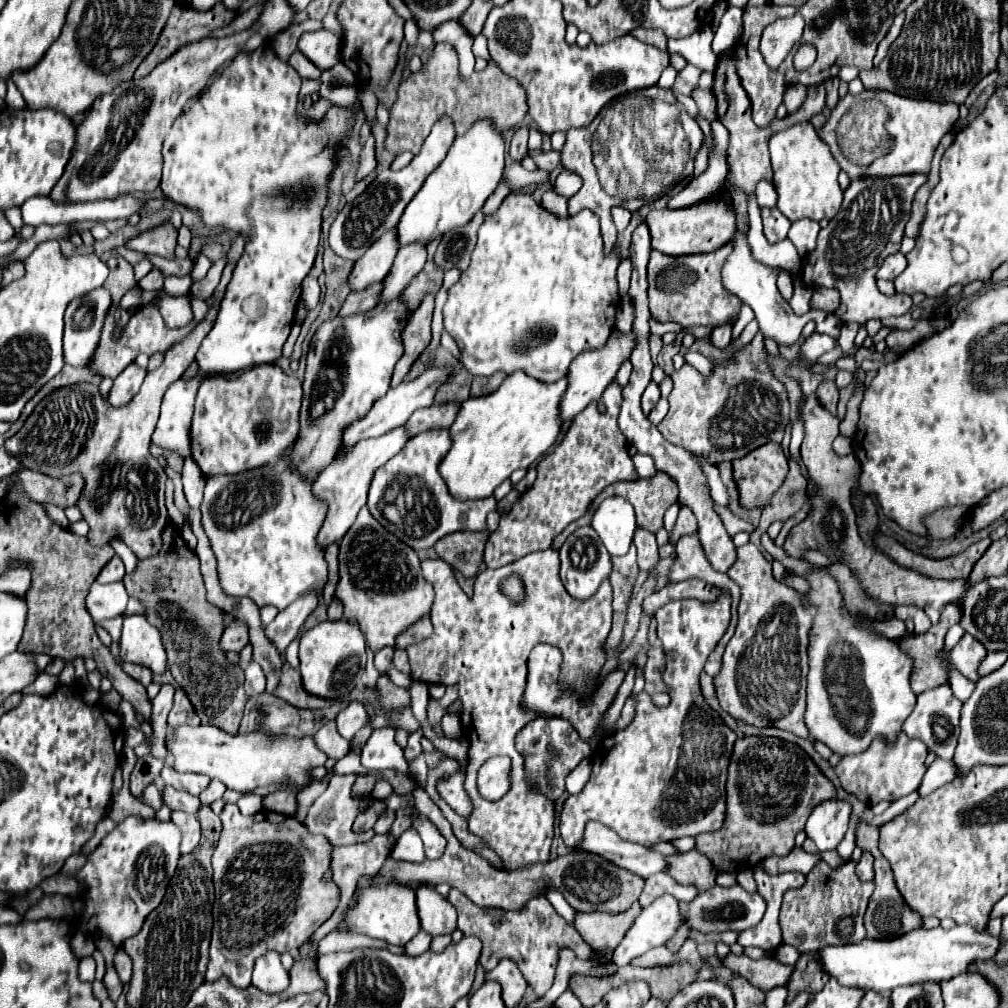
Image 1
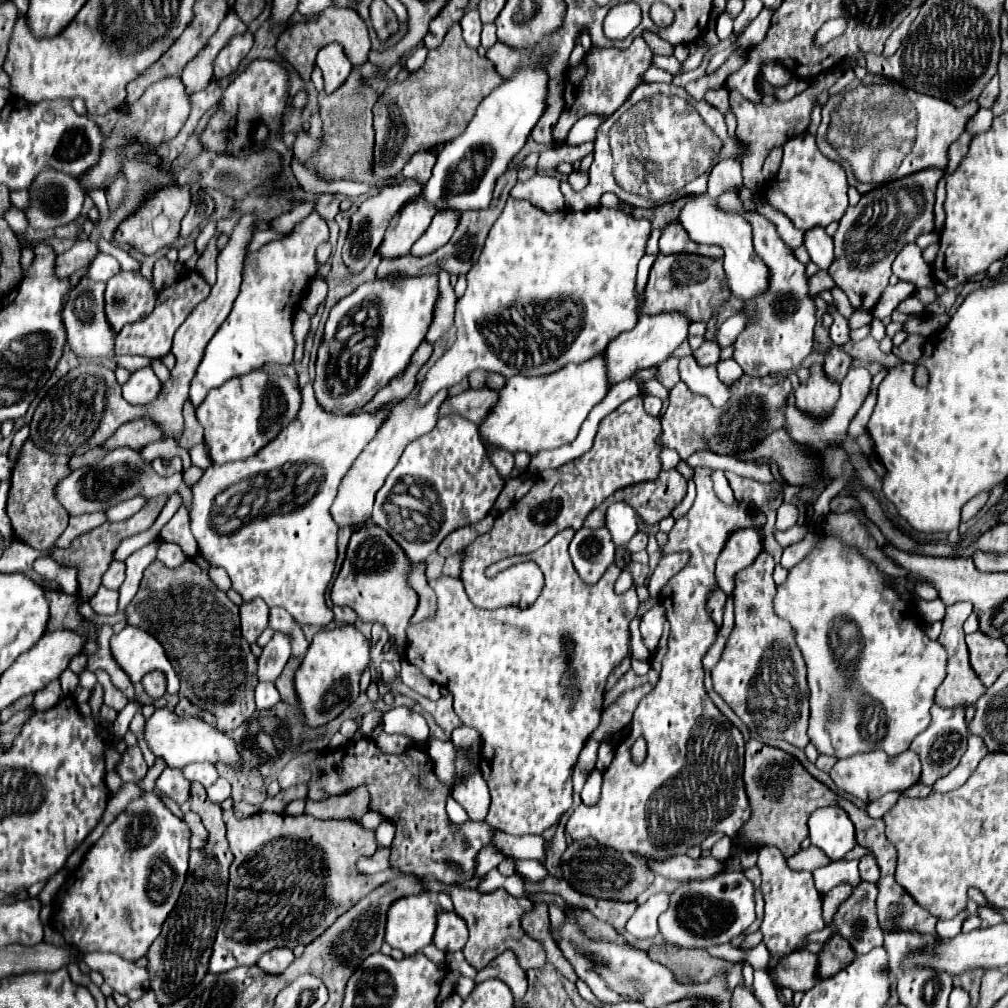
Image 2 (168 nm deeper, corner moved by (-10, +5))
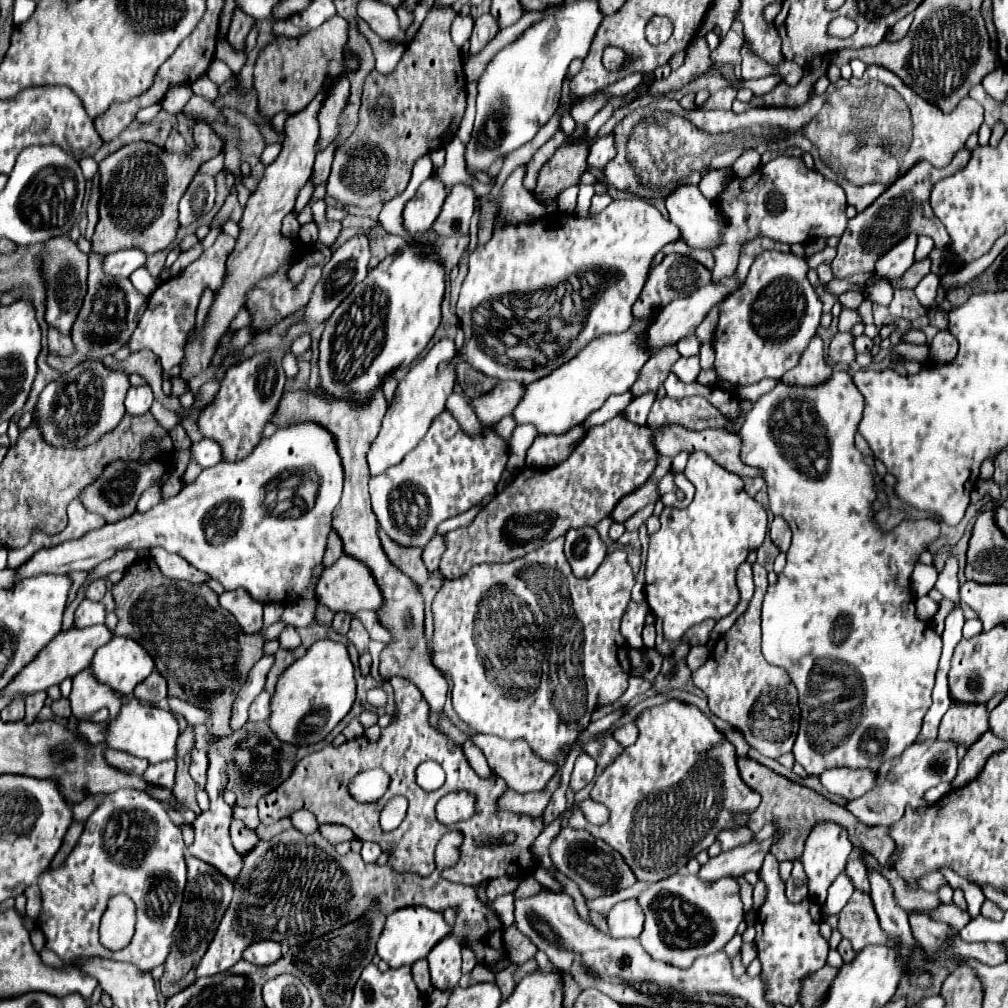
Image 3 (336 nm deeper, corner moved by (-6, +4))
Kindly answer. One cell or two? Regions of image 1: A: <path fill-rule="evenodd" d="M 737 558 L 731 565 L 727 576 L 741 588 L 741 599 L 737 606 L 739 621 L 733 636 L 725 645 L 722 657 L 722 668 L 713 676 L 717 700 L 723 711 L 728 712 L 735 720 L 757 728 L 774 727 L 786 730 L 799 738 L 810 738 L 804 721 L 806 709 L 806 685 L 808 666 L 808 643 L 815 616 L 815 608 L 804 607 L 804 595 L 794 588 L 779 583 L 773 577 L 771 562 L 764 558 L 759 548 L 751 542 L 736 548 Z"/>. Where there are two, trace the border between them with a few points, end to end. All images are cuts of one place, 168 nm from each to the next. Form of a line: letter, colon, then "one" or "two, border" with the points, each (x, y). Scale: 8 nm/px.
A: one

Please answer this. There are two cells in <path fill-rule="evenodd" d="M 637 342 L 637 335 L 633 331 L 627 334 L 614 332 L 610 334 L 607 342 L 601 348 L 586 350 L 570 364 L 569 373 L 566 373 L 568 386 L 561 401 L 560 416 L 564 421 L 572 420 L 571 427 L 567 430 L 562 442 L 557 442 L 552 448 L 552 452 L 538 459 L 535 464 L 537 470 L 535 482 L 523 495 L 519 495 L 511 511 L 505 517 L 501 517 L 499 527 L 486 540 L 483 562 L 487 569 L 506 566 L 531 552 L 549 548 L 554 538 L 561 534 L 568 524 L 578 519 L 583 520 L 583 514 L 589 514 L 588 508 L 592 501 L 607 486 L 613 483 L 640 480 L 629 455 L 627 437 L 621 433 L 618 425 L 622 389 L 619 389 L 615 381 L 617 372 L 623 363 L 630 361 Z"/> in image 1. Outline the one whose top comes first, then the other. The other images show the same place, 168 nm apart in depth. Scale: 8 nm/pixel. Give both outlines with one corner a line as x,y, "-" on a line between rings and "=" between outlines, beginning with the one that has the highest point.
633,331
627,332
627,334
614,332
610,334
607,342
601,348
586,350
573,360
569,373
566,373
568,386
560,406
560,416
564,421
575,419
575,416
583,412
589,404
599,403
606,388
615,381
617,372
623,363
630,361
637,342
637,335
=
613,381
599,403
592,403
575,416
561,443
538,459
535,482
519,495
508,515
501,517
499,527
486,540
483,562
487,569
497,569
552,546
558,534
575,520
583,520
596,496
607,486
640,480
629,455
627,437
619,428
618,418
622,389

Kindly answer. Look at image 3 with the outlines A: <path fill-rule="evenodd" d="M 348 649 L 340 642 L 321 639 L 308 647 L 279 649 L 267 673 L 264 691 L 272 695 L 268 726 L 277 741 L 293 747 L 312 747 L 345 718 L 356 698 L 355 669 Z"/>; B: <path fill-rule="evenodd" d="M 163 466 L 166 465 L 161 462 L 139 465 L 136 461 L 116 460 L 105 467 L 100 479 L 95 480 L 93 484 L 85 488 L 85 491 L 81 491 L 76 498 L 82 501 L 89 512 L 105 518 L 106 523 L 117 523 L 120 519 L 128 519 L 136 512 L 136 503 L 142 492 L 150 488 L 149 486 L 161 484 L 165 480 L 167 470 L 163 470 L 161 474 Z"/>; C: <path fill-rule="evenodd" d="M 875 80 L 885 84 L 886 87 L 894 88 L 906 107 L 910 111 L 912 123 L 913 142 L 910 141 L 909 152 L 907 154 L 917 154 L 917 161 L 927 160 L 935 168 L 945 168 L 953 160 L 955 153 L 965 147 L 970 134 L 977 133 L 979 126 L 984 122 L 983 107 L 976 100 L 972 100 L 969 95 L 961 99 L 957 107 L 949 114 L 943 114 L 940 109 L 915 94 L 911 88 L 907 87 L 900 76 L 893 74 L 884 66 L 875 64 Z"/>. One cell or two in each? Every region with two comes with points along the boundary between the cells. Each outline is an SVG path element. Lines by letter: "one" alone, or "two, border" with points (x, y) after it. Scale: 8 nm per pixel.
A: two, border (307, 647), (306, 651), (280, 675), (272, 695)
B: one
C: one

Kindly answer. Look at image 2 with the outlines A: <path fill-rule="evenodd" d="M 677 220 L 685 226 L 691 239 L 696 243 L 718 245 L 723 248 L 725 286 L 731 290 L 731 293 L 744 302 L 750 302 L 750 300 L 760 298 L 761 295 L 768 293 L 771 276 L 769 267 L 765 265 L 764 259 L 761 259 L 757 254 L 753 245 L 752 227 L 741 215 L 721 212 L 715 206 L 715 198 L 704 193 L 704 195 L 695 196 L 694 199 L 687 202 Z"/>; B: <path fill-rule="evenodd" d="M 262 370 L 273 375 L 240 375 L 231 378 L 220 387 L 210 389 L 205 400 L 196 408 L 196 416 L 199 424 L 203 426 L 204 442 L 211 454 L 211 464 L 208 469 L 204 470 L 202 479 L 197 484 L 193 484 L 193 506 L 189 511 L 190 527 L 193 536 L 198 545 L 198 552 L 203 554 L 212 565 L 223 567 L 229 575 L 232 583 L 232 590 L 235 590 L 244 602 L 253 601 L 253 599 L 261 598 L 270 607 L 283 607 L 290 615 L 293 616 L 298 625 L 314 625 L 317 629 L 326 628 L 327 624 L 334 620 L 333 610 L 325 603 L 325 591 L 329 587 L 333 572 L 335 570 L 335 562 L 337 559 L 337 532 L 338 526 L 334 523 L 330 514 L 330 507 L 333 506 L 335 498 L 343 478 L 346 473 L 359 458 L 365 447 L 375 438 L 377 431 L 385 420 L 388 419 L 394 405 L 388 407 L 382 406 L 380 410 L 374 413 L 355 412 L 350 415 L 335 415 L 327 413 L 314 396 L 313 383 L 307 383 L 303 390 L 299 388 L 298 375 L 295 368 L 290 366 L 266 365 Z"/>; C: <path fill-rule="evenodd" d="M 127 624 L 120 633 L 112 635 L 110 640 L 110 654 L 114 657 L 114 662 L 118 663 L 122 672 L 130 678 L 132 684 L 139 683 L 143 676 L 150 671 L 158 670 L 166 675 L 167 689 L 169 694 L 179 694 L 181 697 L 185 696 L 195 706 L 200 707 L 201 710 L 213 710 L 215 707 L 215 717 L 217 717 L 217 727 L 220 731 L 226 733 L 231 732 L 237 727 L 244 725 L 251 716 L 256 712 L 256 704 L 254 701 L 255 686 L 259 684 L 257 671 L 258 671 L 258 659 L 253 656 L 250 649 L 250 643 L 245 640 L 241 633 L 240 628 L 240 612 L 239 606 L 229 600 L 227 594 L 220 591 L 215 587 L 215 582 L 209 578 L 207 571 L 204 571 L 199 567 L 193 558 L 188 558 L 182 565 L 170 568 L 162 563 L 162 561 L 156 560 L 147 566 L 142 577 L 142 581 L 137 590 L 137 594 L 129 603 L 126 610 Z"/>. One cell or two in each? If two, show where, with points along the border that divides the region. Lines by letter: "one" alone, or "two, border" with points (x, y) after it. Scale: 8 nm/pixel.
A: one
B: two, border (302, 391), (296, 417), (271, 442), (265, 444), (252, 457), (223, 465), (213, 464)
C: two, border (127, 624), (144, 627), (160, 642), (170, 665), (179, 678), (179, 694)

